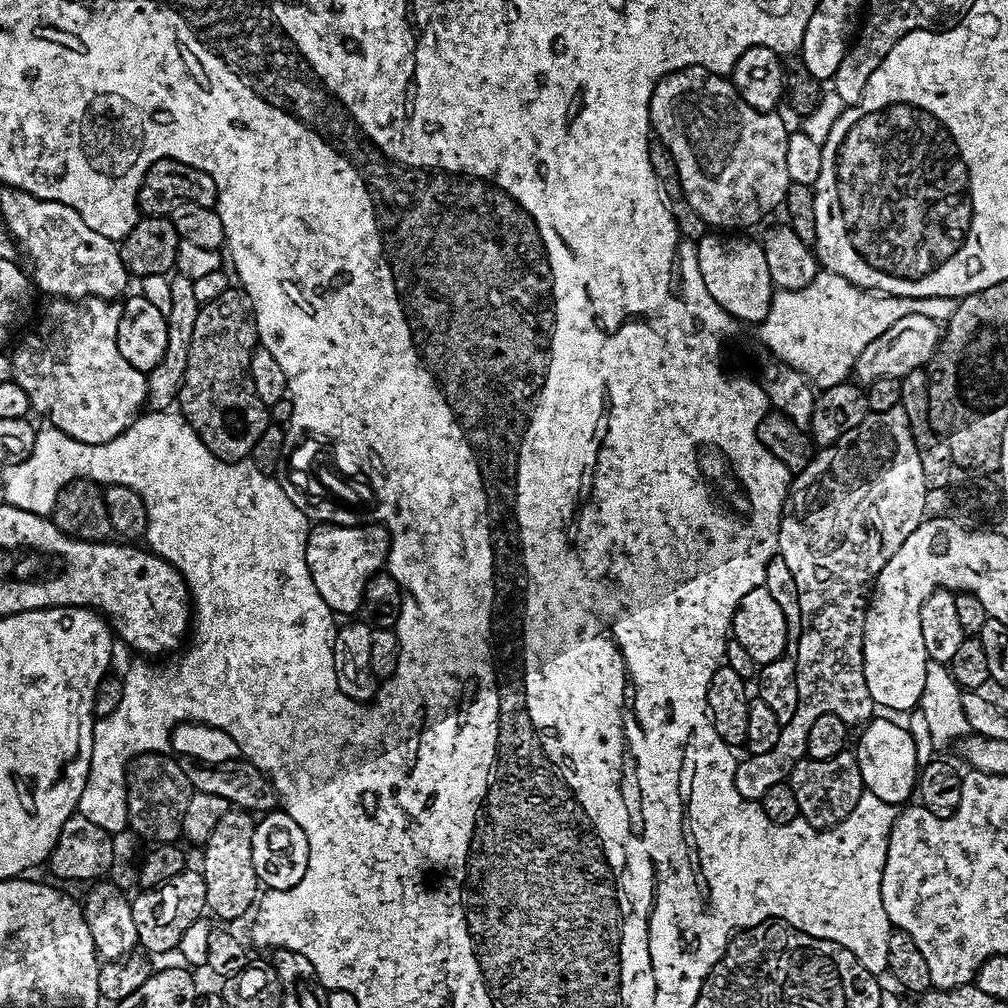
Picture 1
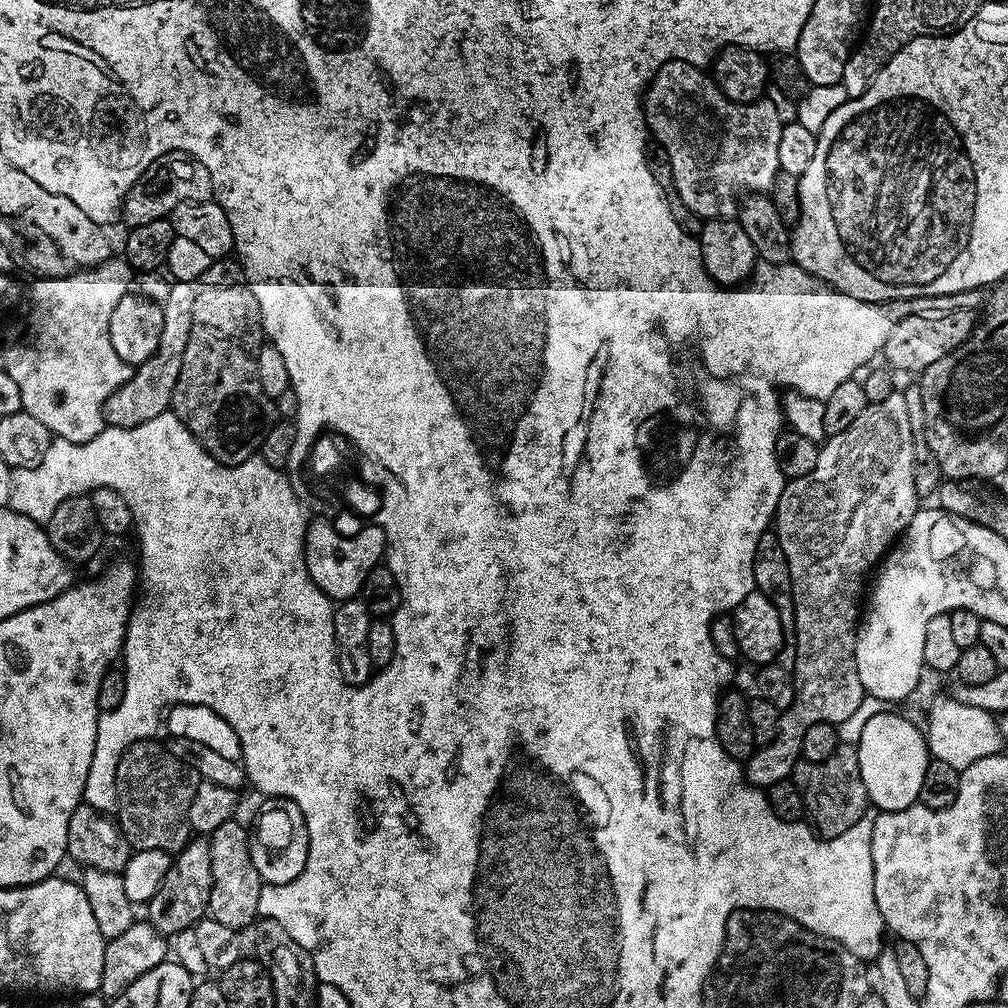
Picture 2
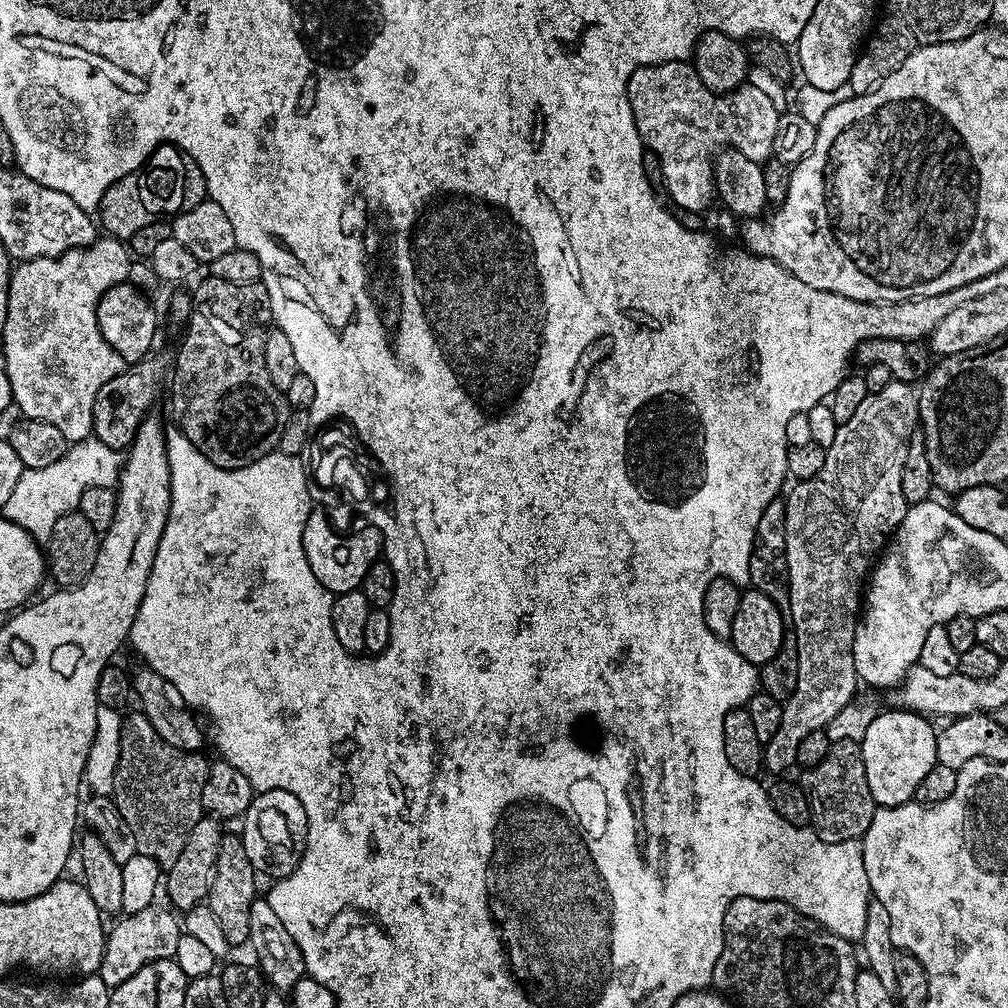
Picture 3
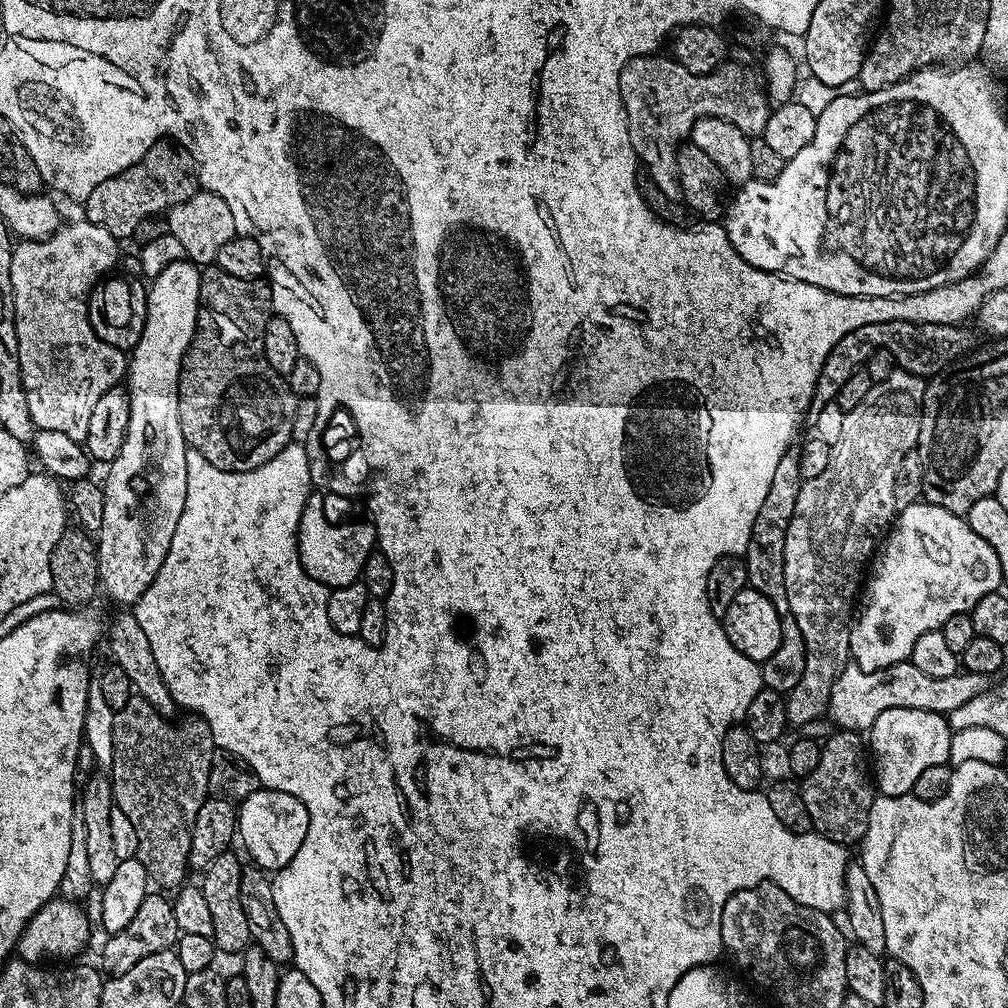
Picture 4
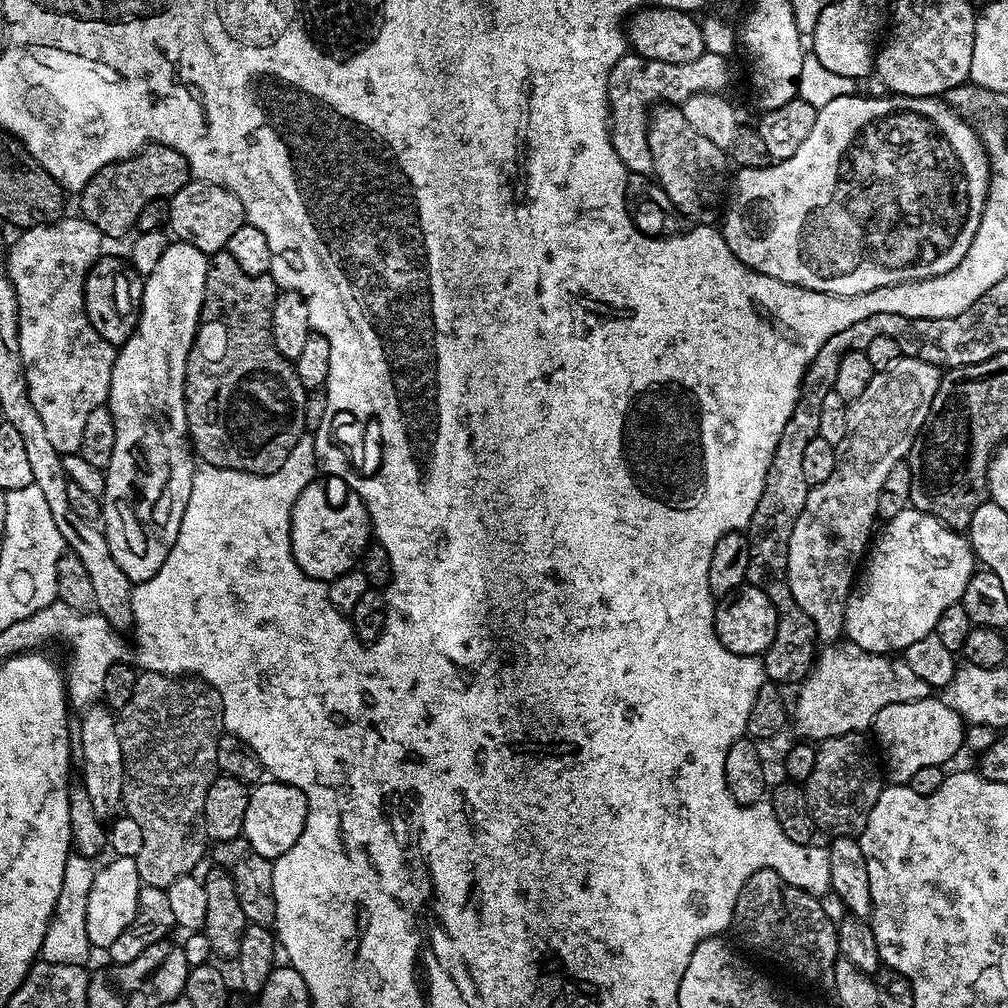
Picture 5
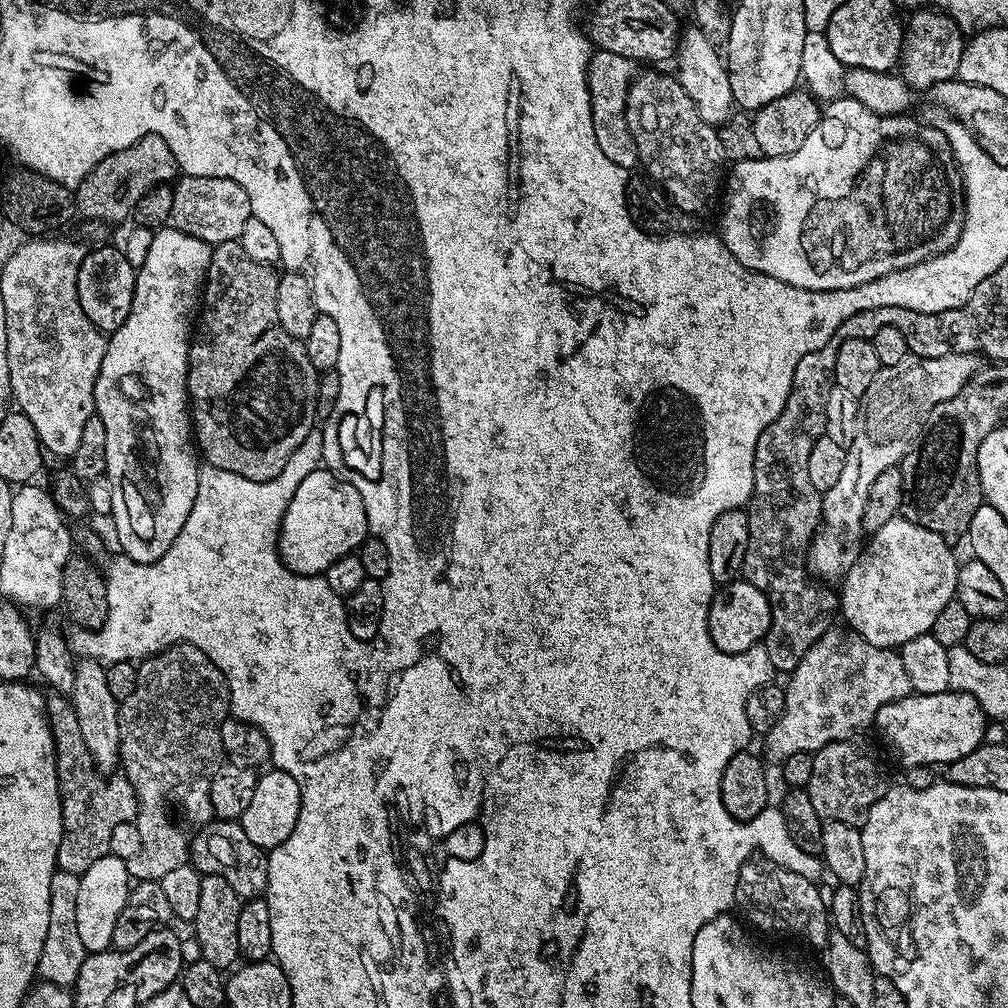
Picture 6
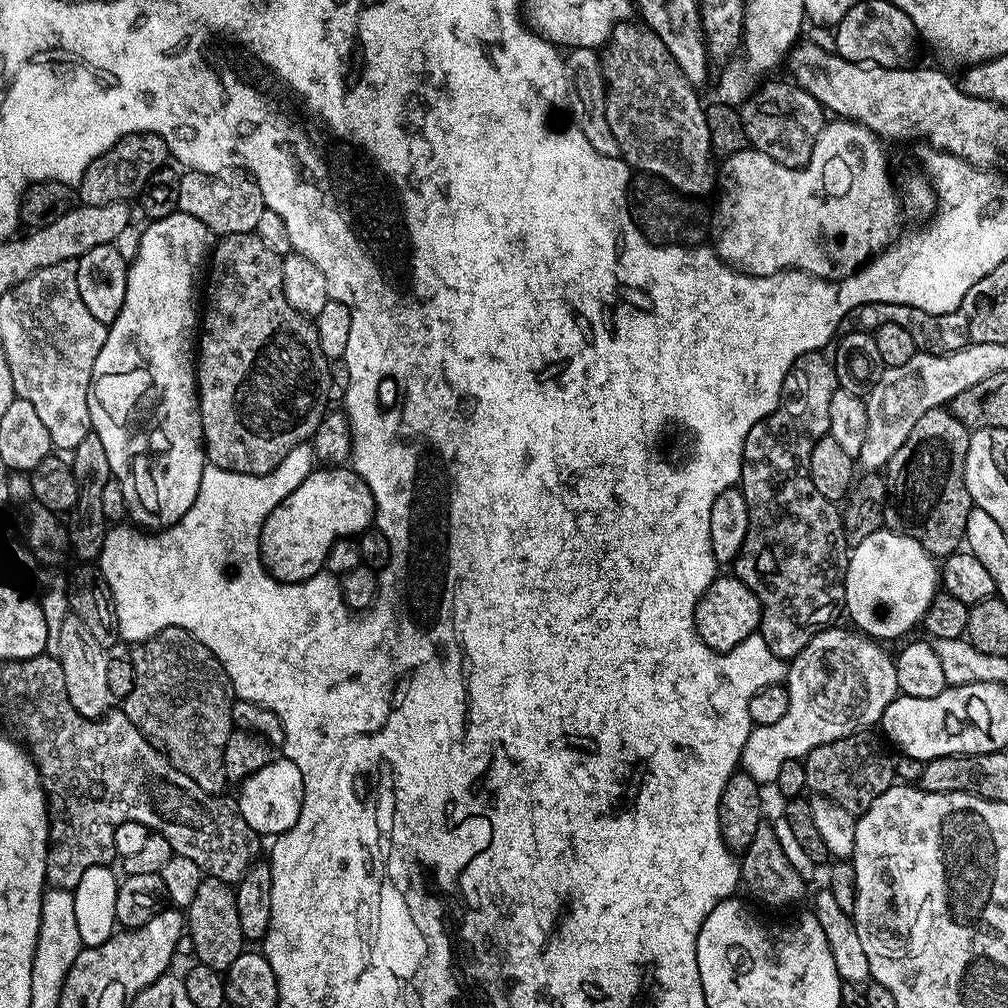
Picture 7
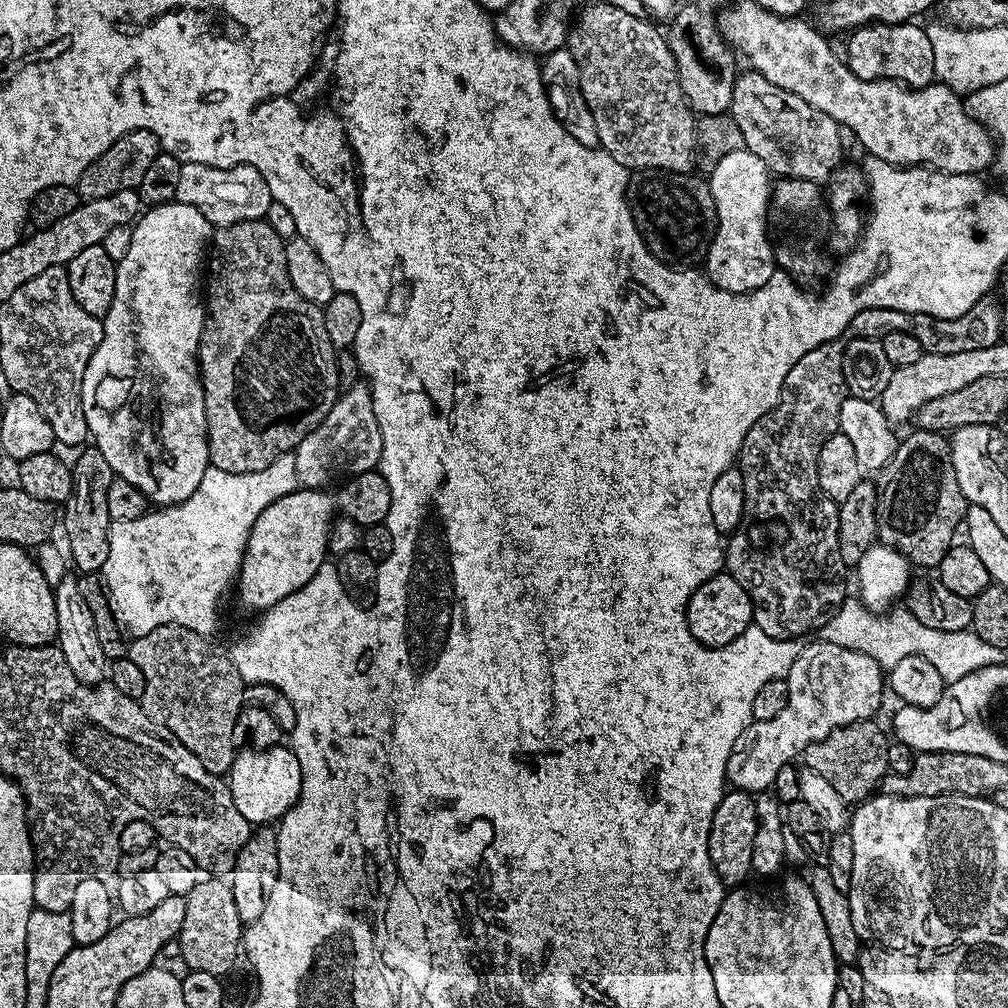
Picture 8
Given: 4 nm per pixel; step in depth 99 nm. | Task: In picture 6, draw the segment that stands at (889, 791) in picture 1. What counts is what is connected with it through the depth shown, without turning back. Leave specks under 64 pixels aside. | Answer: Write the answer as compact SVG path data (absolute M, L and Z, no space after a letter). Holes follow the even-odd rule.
M949 690L925 696L913 694L898 702L890 702L878 710L874 724L880 727L885 742L896 751L901 765L947 766L985 743L984 727L990 720L970 694Z

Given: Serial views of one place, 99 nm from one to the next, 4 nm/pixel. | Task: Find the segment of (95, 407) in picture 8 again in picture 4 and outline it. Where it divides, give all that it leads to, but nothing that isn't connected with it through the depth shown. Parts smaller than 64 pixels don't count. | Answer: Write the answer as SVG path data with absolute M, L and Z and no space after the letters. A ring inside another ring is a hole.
M185 258L172 262L162 274L151 281L147 289L148 313L142 338L130 349L126 391L130 402L130 422L126 426L126 442L118 450L118 458L107 465L108 477L102 480L106 507L102 510L102 530L98 534L98 559L100 562L99 587L120 606L135 605L137 600L154 582L174 530L178 530L178 518L182 518L182 506L186 506L186 454L189 446L182 434L182 422L178 422L178 378L186 350L196 333L196 315L200 313L201 269Z

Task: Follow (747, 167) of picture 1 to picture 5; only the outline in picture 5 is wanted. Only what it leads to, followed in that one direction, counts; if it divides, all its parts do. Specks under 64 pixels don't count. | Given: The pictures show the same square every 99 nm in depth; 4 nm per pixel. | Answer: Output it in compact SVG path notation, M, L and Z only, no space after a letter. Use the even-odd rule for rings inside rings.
M707 51L702 58L689 64L654 62L635 54L625 54L618 61L614 70L610 70L608 79L608 118L612 145L629 173L637 172L643 176L654 173L654 158L648 141L648 122L654 106L661 102L668 106L680 106L699 92L723 93L728 84L728 63L725 57Z

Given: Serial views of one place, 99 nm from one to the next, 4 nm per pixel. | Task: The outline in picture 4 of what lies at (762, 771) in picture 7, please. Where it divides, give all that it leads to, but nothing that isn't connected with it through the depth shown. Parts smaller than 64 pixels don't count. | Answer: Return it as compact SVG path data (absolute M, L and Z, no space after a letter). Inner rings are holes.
M850 662L834 682L827 715L832 716L837 729L863 733L871 729L872 723L878 718L878 714L882 714L882 710L909 708L947 714L958 710L958 706L970 702L970 698L982 694L988 687L989 677L973 672L961 671L950 678L930 678L930 674L922 674L922 670L918 670L918 666L910 662L892 664L888 668L873 672L862 670Z

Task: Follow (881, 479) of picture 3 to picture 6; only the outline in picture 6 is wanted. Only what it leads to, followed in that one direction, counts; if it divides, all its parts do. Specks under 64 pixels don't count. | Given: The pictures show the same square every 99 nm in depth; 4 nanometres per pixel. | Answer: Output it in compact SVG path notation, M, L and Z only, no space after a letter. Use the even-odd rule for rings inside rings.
M909 354L898 366L881 367L870 382L870 390L859 397L860 427L846 448L846 462L842 474L830 490L822 493L820 526L812 535L806 553L806 567L820 582L843 581L844 576L858 562L864 551L866 533L862 526L862 510L866 510L866 497L870 485L882 470L897 467L911 448L921 439L928 412L946 398L954 398L968 379L982 367L976 354L946 354L942 358L922 358Z

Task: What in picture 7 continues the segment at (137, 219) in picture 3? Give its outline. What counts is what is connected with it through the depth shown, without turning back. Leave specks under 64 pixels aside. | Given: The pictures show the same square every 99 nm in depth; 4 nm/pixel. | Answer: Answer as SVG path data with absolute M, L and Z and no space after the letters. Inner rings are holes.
M136 132L133 136L124 136L106 154L94 158L90 166L86 166L86 174L82 174L78 185L80 204L90 206L106 206L110 202L128 202L139 197L146 186L150 174L169 163L170 153L166 142L153 132Z

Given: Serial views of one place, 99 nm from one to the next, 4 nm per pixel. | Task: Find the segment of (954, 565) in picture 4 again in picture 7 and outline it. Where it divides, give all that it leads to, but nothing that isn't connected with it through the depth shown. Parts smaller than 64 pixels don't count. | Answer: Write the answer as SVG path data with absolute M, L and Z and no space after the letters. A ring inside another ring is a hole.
M885 526L851 549L844 579L843 611L846 616L848 612L851 623L863 635L877 642L889 642L923 621L940 587L937 557L931 556L922 542Z

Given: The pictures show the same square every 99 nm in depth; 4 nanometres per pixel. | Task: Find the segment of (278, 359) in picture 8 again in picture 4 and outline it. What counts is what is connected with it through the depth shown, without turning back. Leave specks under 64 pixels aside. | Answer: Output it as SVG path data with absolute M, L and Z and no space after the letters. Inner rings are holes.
M215 266L205 267L200 274L200 313L196 315L196 333L192 336L190 346L186 350L184 361L180 367L180 377L178 378L178 422L182 422L182 434L189 449L202 454L202 458L206 458L206 462L210 462L210 466L218 466L218 470L245 472L246 470L261 468L264 463L270 462L284 447L293 443L292 431L294 430L294 414L296 413L298 398L290 390L287 379L279 376L270 366L270 362L266 362L262 350L262 338L266 334L268 318L273 315L273 295L273 285L263 279L234 278L234 274L226 274L226 270Z

